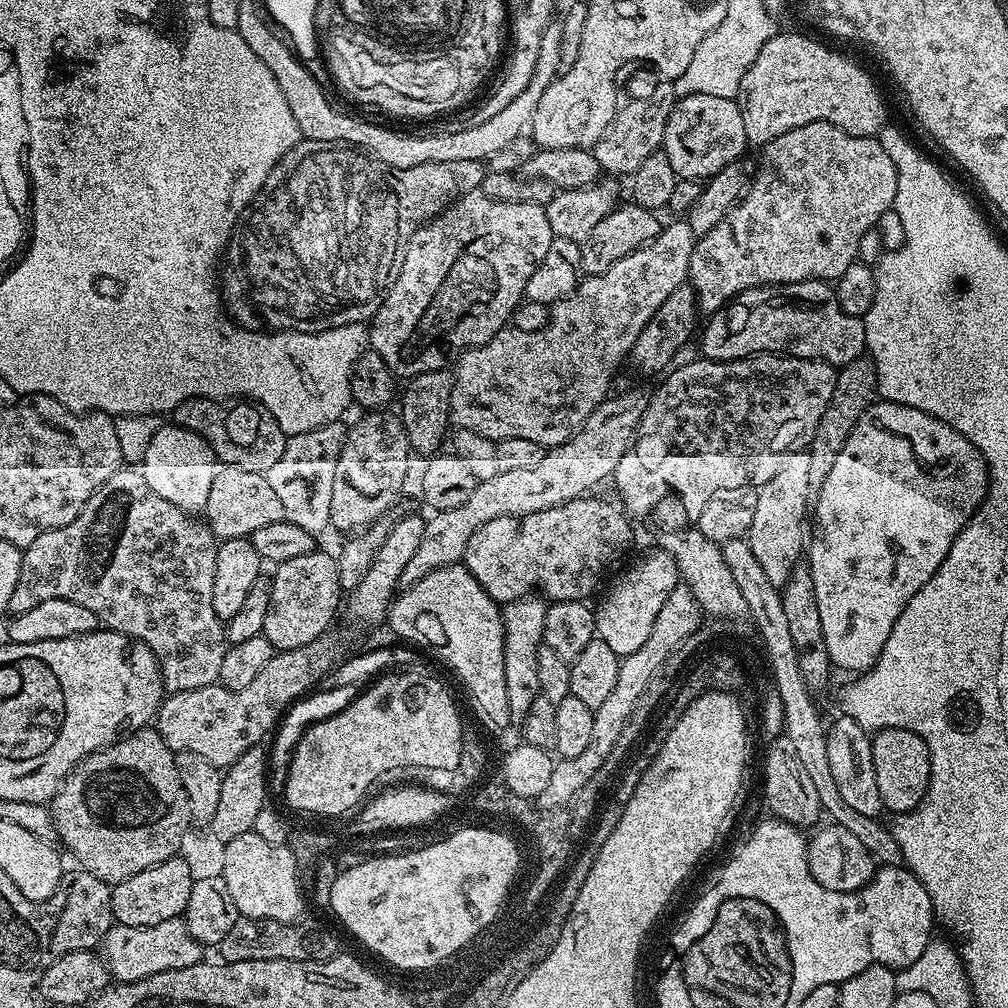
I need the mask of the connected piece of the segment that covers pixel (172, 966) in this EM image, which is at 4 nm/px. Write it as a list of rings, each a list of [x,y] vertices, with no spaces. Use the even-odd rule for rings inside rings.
[[[183,918],[158,922],[158,926],[126,926],[113,923],[112,929],[102,941],[102,959],[108,966],[111,979],[121,984],[133,984],[150,974],[162,974],[162,970],[182,970],[184,966],[194,966],[202,959],[202,945],[190,934]]]

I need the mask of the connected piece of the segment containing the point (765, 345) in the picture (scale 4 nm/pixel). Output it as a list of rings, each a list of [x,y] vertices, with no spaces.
[[[807,280],[806,282],[794,282],[793,284],[781,284],[773,287],[770,284],[763,284],[760,288],[751,288],[746,290],[742,294],[735,296],[732,301],[718,309],[717,312],[711,313],[707,317],[708,325],[703,328],[699,333],[700,336],[700,348],[702,351],[703,359],[705,360],[741,360],[747,356],[758,356],[761,354],[783,354],[785,356],[797,356],[803,360],[825,360],[826,363],[833,366],[843,366],[854,362],[859,356],[865,355],[866,349],[864,343],[866,342],[866,334],[864,333],[864,321],[859,316],[851,316],[846,314],[836,301],[836,293],[831,283],[822,280]]]

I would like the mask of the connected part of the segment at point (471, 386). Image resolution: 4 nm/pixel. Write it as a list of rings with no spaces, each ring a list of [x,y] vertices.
[[[676,218],[673,224],[665,223],[658,235],[649,244],[644,244],[638,250],[626,254],[626,258],[618,258],[618,262],[614,262],[614,266],[610,266],[602,274],[585,275],[569,296],[551,305],[548,322],[540,331],[527,332],[526,330],[518,330],[514,326],[505,326],[497,336],[490,338],[490,342],[479,344],[477,348],[469,348],[467,352],[460,353],[454,364],[454,375],[452,378],[451,423],[456,428],[465,428],[474,434],[484,436],[488,440],[526,438],[529,442],[538,442],[545,450],[557,448],[558,445],[566,443],[583,426],[586,418],[590,418],[592,411],[603,400],[608,399],[610,395],[608,387],[612,384],[612,375],[615,374],[616,367],[623,360],[625,363],[626,357],[632,351],[634,342],[638,342],[638,334],[642,334],[642,326],[646,326],[646,322],[650,322],[650,318],[654,318],[654,314],[658,314],[658,306],[662,306],[662,302],[666,302],[666,298],[670,298],[670,293],[678,290],[678,286],[686,283],[688,271],[690,270],[690,258],[694,254],[694,246],[697,239],[698,237],[694,234],[694,230],[690,230],[687,219]]]

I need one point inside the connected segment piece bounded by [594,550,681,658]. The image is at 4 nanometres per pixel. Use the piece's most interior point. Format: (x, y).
(623, 620)

